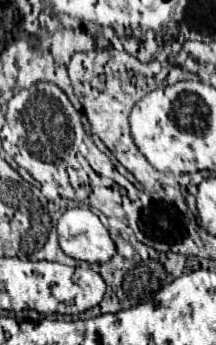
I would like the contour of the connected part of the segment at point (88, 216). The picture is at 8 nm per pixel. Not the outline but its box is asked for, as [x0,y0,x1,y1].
[58,207,116,263]

